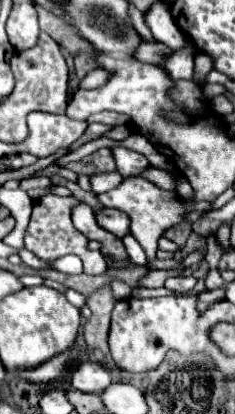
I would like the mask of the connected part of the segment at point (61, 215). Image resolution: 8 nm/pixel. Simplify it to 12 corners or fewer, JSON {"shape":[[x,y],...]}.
{"shape":[[46,195],[34,203],[24,247],[54,263],[74,253],[86,275],[108,265],[74,229],[76,197]]}

